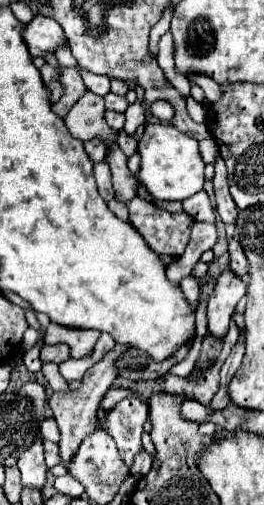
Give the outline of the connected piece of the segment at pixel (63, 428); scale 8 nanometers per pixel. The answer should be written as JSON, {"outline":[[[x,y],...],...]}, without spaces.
{"outline":[[[116,346],[110,354],[106,354],[100,362],[96,362],[92,368],[86,370],[84,378],[82,378],[82,386],[78,390],[70,390],[70,392],[54,392],[48,398],[48,406],[52,408],[54,420],[58,422],[60,428],[60,456],[62,456],[62,464],[66,464],[66,460],[72,460],[72,452],[76,452],[76,448],[80,446],[80,440],[84,440],[84,436],[88,436],[94,428],[96,428],[96,412],[98,412],[98,404],[102,400],[102,396],[106,394],[106,390],[112,386],[114,378],[112,376],[112,356],[116,356],[116,352],[126,352],[128,346]]]}

